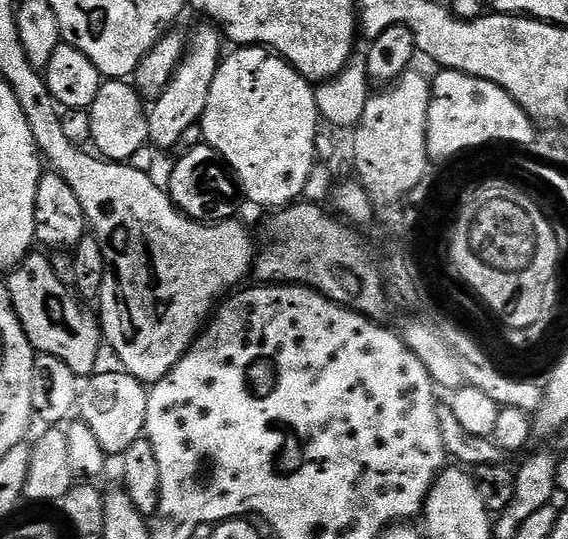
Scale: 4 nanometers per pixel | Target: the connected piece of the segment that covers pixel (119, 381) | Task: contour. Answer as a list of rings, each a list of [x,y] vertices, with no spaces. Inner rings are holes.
[[[114,369],[115,371],[107,371],[96,373],[82,384],[79,393],[79,402],[77,404],[78,418],[93,431],[93,437],[99,442],[99,445],[108,456],[119,457],[123,452],[129,449],[129,445],[133,445],[138,439],[144,438],[145,432],[145,409],[147,408],[148,388],[133,376],[127,374],[122,369]]]

